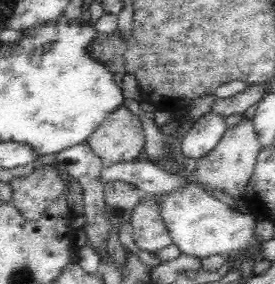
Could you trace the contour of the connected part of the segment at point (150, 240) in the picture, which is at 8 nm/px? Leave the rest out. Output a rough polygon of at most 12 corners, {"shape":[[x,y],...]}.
{"shape":[[150,198],[131,225],[139,249],[155,254],[172,240]]}

